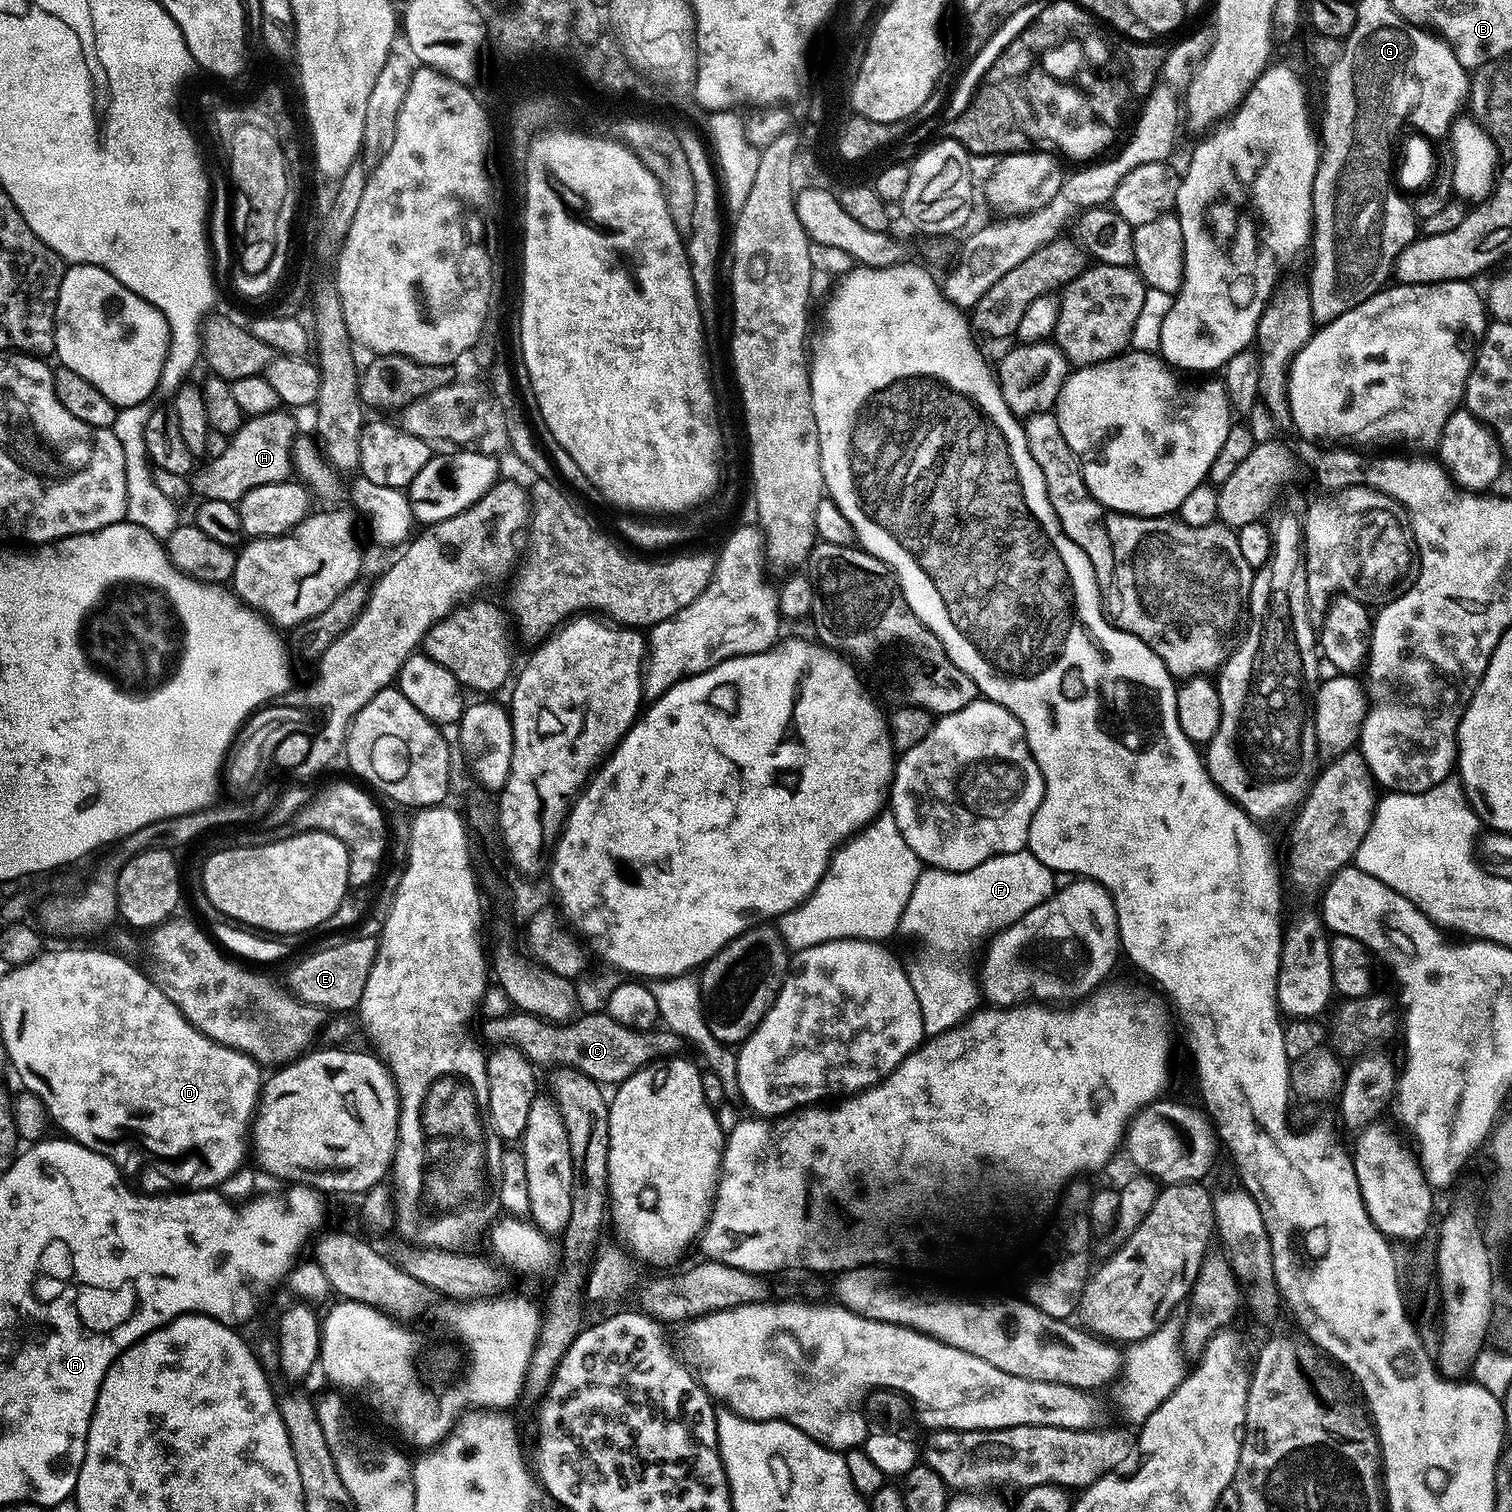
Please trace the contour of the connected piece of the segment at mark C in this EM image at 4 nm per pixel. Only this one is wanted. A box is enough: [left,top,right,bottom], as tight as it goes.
[484,1010,684,1086]

